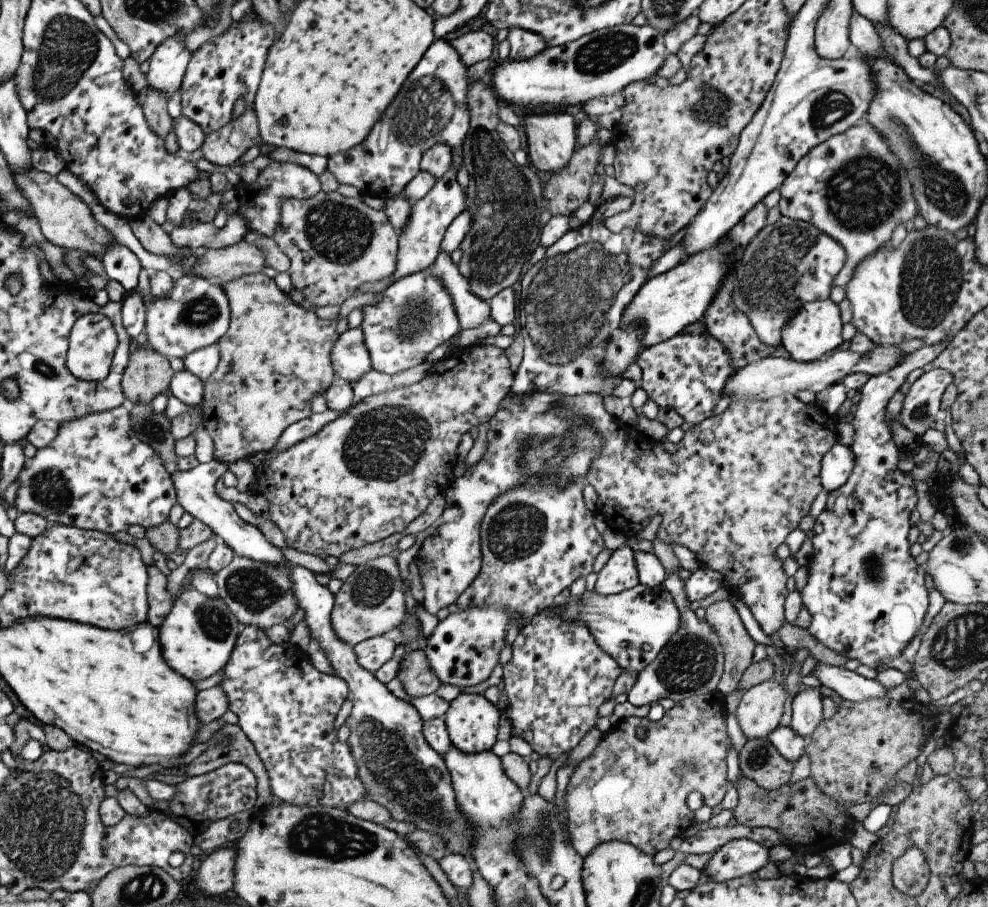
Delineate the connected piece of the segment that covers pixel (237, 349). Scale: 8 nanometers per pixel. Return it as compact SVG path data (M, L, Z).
M264 273L244 275L218 285L227 292L231 323L217 342L221 359L211 377L204 382L200 406L202 425L215 446L215 460L228 465L236 460L247 459L252 454L273 450L286 427L312 414L310 398L314 394L323 394L336 377L329 356L340 335L336 331L336 319L318 318L315 312L304 309L290 294L282 292L274 279Z

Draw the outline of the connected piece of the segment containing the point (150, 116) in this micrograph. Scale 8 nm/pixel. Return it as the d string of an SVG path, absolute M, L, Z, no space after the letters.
M148 86L148 96L142 105L148 126L162 139L173 130L174 119L168 115L166 103L168 96Z

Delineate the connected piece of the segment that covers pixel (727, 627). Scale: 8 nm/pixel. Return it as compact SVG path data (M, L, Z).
M723 600L708 606L705 619L718 633L725 663L718 690L725 696L739 688L744 671L754 662L756 642L748 635L736 612L737 602Z

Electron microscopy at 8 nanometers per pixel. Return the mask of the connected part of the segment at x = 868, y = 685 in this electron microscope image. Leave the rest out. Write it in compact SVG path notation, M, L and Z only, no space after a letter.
M817 662L810 674L816 676L822 685L834 690L844 701L884 697L888 691L877 679L867 679L845 667Z

